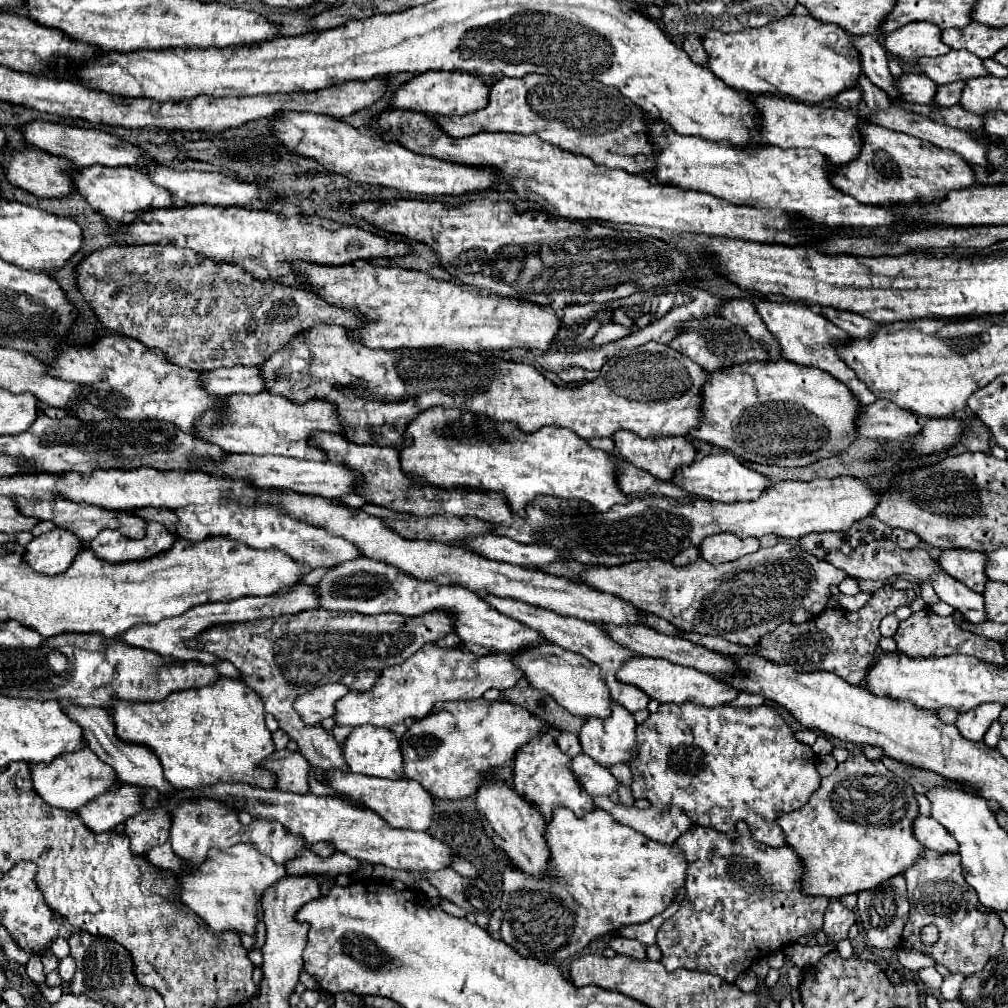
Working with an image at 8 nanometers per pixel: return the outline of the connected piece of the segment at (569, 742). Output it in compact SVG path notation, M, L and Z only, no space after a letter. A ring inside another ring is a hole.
M560 731L558 737L556 737L556 743L560 745L560 749L562 749L568 757L574 757L574 755L578 755L578 753L582 751L578 737L576 737L574 733L570 733L570 731Z

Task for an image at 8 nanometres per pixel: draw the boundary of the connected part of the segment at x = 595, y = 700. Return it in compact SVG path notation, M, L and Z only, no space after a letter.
M538 643L532 647L526 647L524 651L518 651L512 655L514 663L522 667L524 677L528 683L540 691L546 691L556 703L566 707L572 715L580 717L608 717L610 715L610 691L600 677L600 669L588 661L584 655L566 651L554 643Z

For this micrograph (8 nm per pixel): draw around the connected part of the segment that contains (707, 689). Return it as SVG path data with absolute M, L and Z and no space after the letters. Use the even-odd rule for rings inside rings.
M630 657L616 673L616 679L620 683L628 683L638 687L640 691L644 691L650 699L656 699L658 703L698 703L704 707L716 707L716 705L724 705L732 699L738 697L738 691L718 679L714 679L712 675L700 673L696 669L688 669L682 665L674 665L670 661L664 659L652 659L652 657Z

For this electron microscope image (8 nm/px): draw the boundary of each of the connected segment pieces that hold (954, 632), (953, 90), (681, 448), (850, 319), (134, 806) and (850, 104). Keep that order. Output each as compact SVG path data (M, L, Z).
M928 607L918 611L918 613L912 613L906 621L900 621L900 627L898 627L896 635L894 635L894 641L898 645L898 653L912 655L912 657L942 657L942 655L962 653L962 655L978 657L980 661L992 663L996 667L1004 667L1006 665L1002 643L986 639L986 637L980 637L980 635L974 635L974 633L968 633L968 631L962 631L954 623L952 617L938 617Z
M956 81L956 83L950 83L950 85L938 85L938 91L936 91L936 97L934 97L934 103L938 107L952 107L958 103L960 99L960 93L964 89L964 81Z
M622 429L612 435L612 441L628 463L660 481L670 481L678 467L696 459L696 449L686 437L642 439L640 435Z
M822 307L820 313L826 315L826 319L830 319L836 327L844 329L848 335L852 337L868 337L874 329L878 329L880 325L862 317L862 315L856 315L856 313L850 313L850 311L840 311L840 309L830 309L830 307Z
M126 783L120 789L114 787L106 791L106 795L92 799L90 803L86 803L86 807L82 807L82 811L78 811L78 815L90 831L104 833L124 823L126 817L132 817L142 809L142 789Z
M846 89L846 91L842 91L842 95L836 95L834 101L836 101L838 105L842 105L842 107L854 109L854 107L858 107L858 103L862 101L862 95L860 95L858 89Z

